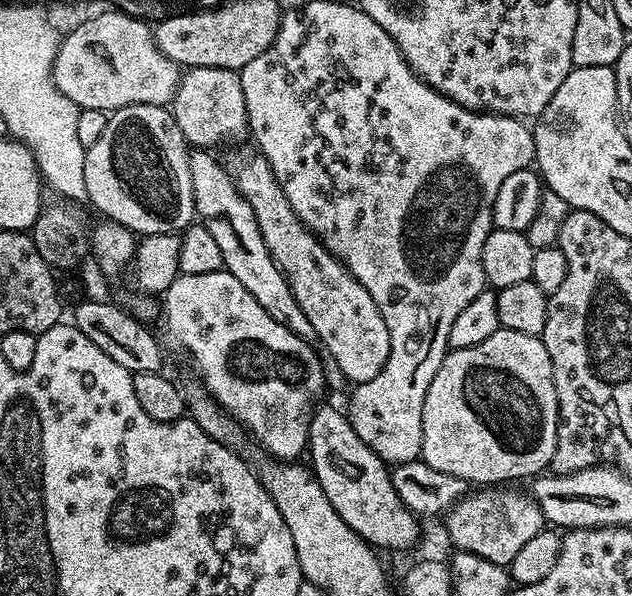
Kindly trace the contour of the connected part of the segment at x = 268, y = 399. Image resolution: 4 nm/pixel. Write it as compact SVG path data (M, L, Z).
M225 269L217 272L205 272L205 276L189 276L188 274L180 274L173 280L173 284L167 289L167 293L161 298L161 322L167 325L167 334L179 346L184 346L191 353L191 358L195 361L195 366L199 369L199 374L203 377L206 393L210 394L248 435L251 434L268 450L270 457L275 460L295 460L300 456L299 453L308 449L307 433L309 432L309 424L313 407L316 405L318 396L322 390L325 390L323 380L323 363L320 355L315 355L316 347L312 343L306 342L301 336L297 336L293 332L289 332L289 328L277 324L277 320L273 320L273 316L269 316L269 312L265 312L265 308L261 308L261 304L257 304L257 300L253 300L253 296L249 291L241 285L241 280L237 280L237 276L233 276Z

